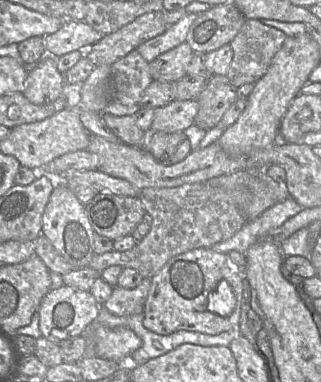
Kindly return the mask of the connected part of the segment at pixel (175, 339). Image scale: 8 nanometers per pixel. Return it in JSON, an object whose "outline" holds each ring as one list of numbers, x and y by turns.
{"outline":[[99,307,97,316,99,324,108,328,128,328,142,340,141,347,132,353,126,364,142,364,150,359,162,356,182,344,229,347,233,339,240,336,239,327,238,330,225,331,218,335,185,330,176,331,169,335,159,335,145,328,143,319,143,313,120,317,110,313,105,307,101,309]]}

